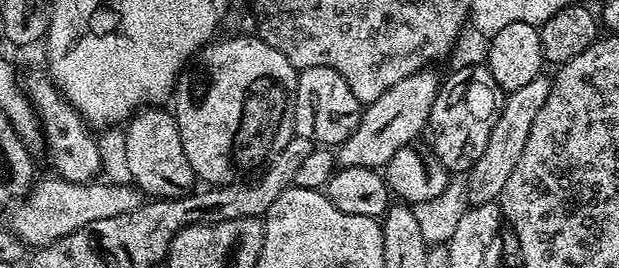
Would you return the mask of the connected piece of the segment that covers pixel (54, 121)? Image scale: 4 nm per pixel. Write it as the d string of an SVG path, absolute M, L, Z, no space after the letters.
M40 71L29 72L27 80L25 78L22 80L21 87L38 115L39 125L43 131L45 151L46 154L51 154L51 163L55 166L54 174L69 182L86 183L94 180L98 176L95 174L98 173L103 159L99 156L98 141L91 136L92 128L55 86L50 74Z

